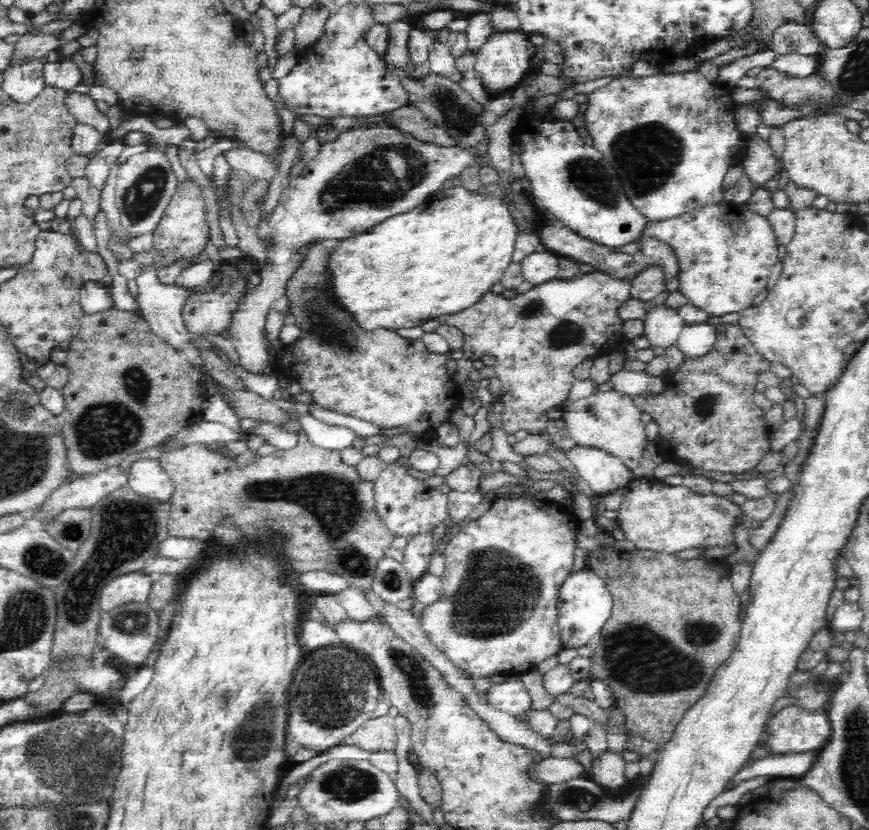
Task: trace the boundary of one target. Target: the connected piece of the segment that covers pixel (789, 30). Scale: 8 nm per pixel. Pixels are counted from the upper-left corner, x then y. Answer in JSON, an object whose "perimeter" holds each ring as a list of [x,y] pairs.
{"perimeter":[[[786,22],[774,31],[772,42],[768,48],[778,54],[796,53],[810,56],[818,54],[820,42],[811,31],[809,24]]]}

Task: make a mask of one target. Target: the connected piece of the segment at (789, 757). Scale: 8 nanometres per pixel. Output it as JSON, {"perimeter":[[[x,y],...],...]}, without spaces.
{"perimeter":[[[821,749],[797,754],[773,754],[767,758],[760,758],[753,766],[746,766],[741,772],[732,776],[726,790],[737,786],[743,780],[758,778],[758,776],[775,776],[780,779],[800,780],[806,775],[814,764],[817,764]]]}

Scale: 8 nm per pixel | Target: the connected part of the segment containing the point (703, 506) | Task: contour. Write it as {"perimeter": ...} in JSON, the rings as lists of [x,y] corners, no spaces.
{"perimeter":[[[654,476],[630,481],[617,512],[617,524],[636,549],[666,554],[690,548],[729,546],[734,542],[733,518],[742,515],[741,507],[726,496],[693,493],[685,485],[671,486]]]}

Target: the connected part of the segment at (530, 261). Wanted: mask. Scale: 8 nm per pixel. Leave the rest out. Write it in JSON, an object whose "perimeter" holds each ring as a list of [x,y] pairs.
{"perimeter":[[[534,251],[521,262],[524,281],[534,287],[557,279],[559,274],[559,256],[551,251]]]}

